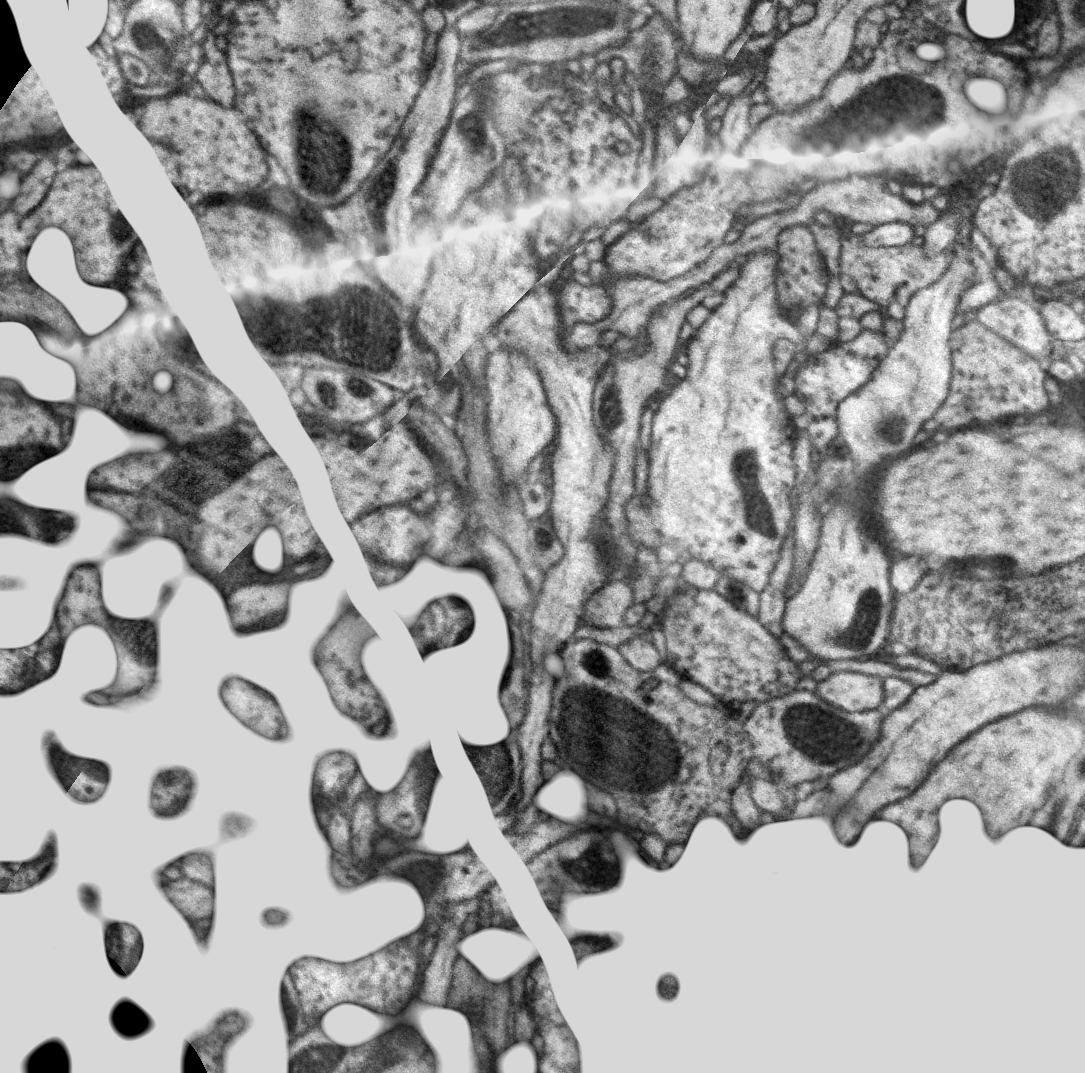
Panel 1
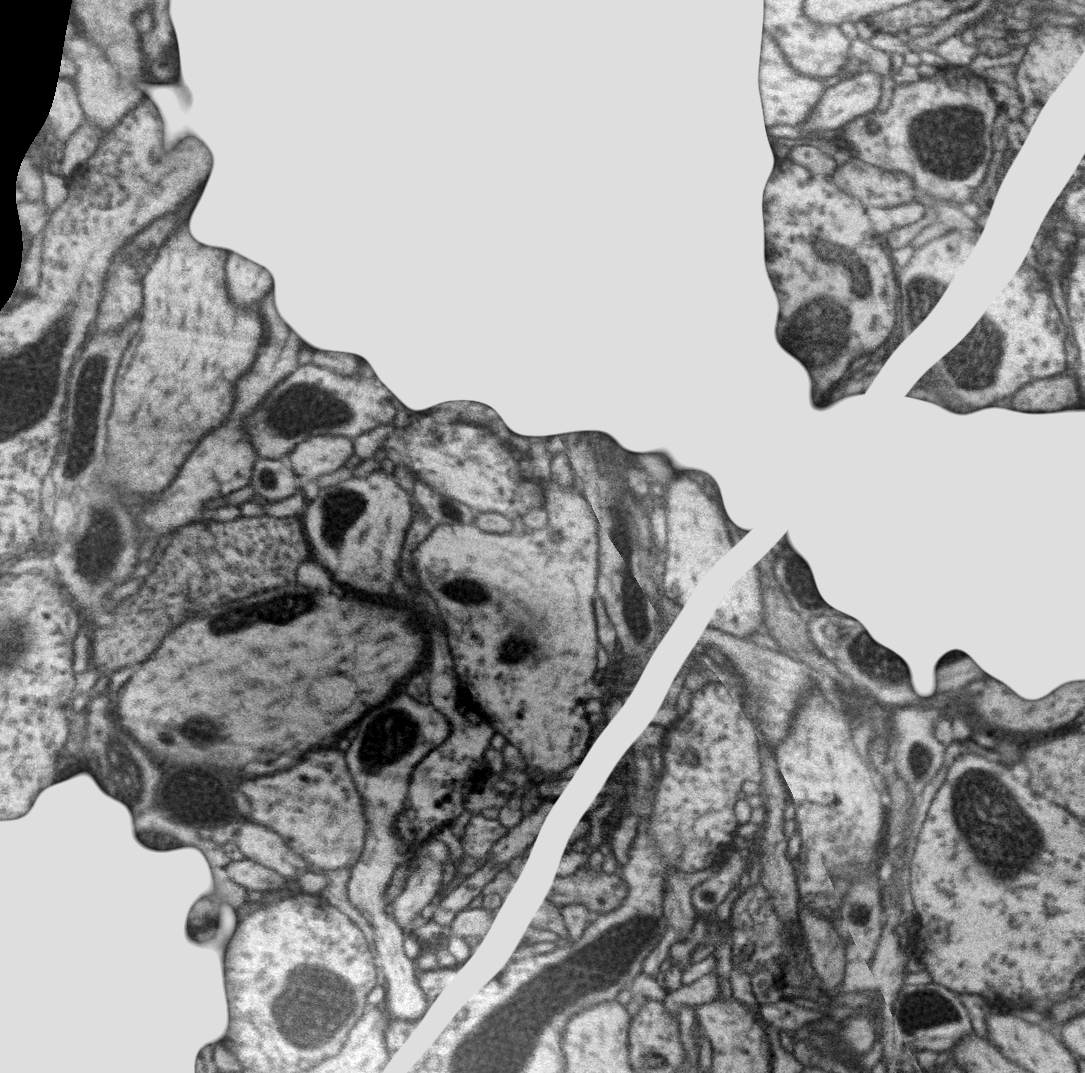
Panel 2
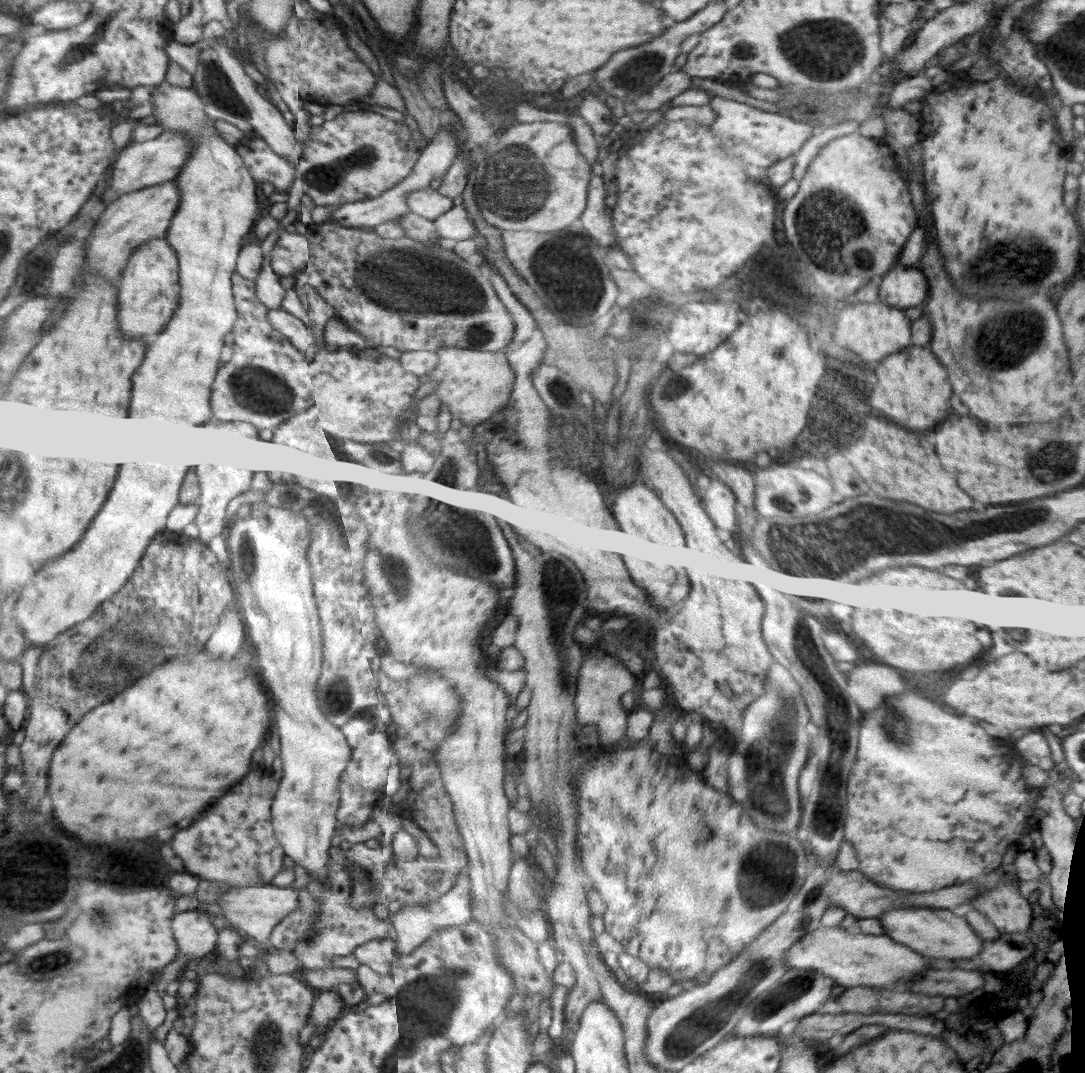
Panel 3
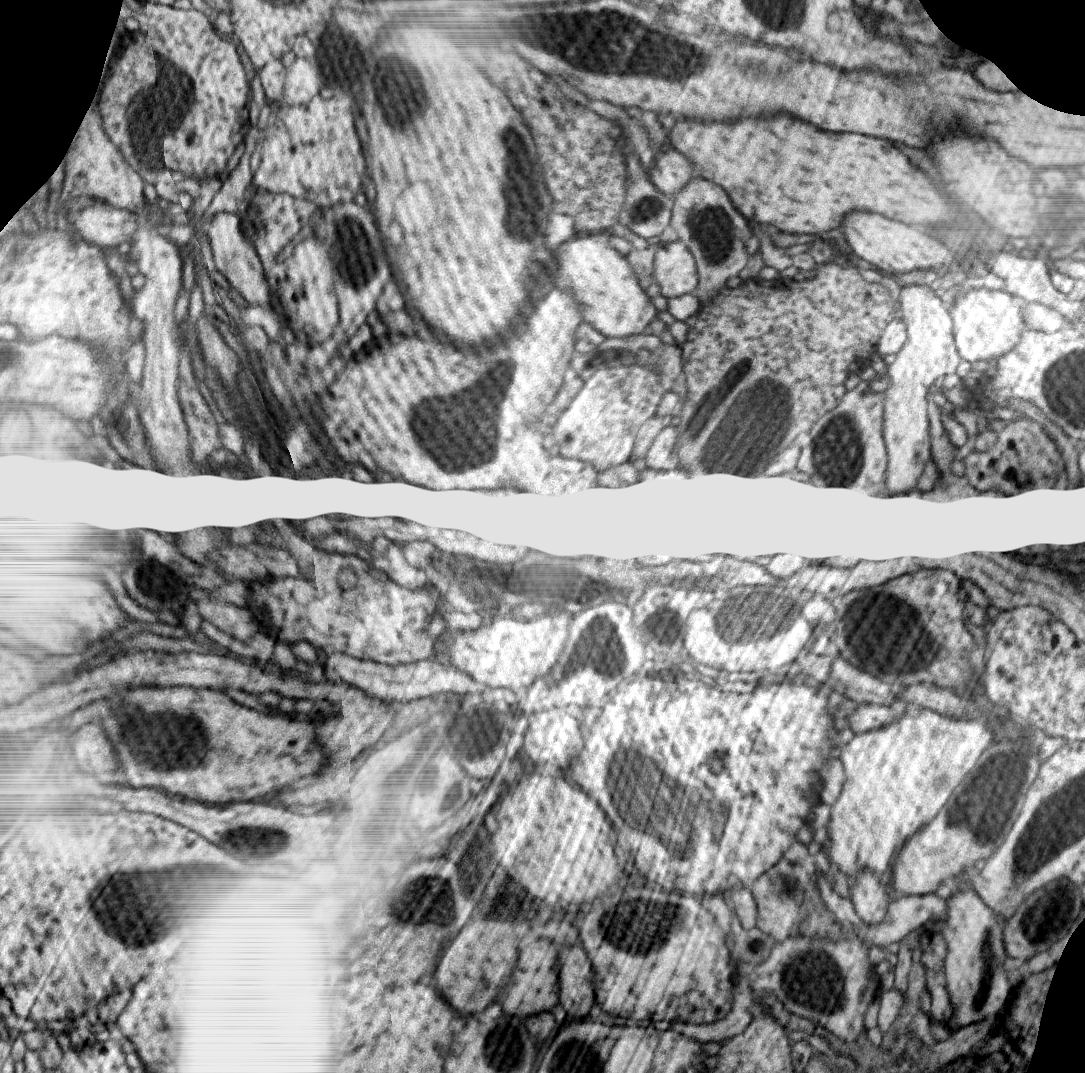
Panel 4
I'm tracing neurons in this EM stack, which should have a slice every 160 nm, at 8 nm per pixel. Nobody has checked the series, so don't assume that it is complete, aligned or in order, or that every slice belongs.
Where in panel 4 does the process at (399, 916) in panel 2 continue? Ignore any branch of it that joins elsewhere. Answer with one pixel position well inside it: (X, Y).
(234, 257)

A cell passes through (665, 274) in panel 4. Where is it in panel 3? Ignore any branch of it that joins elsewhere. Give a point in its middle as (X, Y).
(221, 479)

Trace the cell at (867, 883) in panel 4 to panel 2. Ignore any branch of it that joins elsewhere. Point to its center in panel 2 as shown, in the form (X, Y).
(855, 96)

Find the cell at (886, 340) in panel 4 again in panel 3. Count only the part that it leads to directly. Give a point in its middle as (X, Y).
(219, 197)

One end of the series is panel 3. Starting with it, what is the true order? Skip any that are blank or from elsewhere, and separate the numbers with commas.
3, 1, 2, 4

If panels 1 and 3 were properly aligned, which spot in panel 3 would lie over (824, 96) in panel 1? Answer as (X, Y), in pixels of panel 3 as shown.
(480, 1016)

